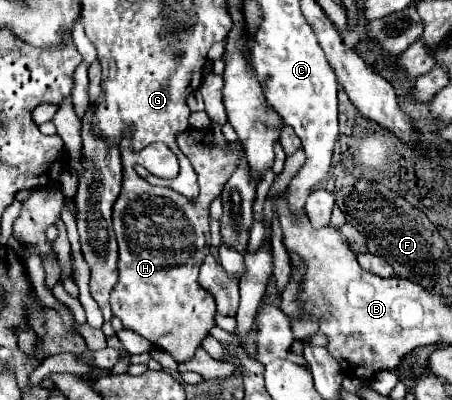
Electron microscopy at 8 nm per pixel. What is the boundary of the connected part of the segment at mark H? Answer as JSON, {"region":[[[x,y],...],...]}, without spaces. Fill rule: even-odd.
{"region":[[[188,130],[182,136],[178,136],[178,146],[190,160],[198,178],[200,196],[196,202],[186,200],[182,194],[172,192],[164,186],[152,186],[148,182],[142,182],[142,178],[132,168],[132,158],[136,154],[130,150],[128,134],[122,142],[122,162],[124,162],[124,178],[122,178],[122,192],[114,204],[114,232],[120,246],[120,258],[118,258],[118,270],[120,278],[114,284],[110,292],[110,306],[112,314],[122,320],[124,328],[138,332],[146,340],[150,340],[156,348],[166,350],[172,354],[172,358],[182,364],[194,358],[194,352],[202,346],[202,340],[210,334],[210,330],[216,326],[214,314],[216,304],[208,290],[204,290],[198,284],[198,268],[202,264],[202,258],[206,254],[206,238],[210,238],[210,202],[212,202],[224,182],[232,176],[234,168],[238,166],[238,144],[230,144],[232,152],[226,154],[214,144],[212,130]]]}

